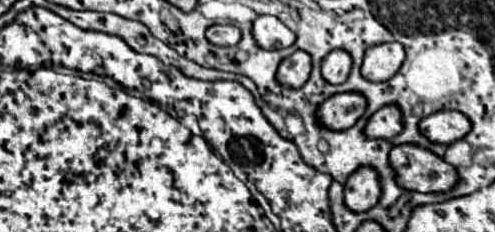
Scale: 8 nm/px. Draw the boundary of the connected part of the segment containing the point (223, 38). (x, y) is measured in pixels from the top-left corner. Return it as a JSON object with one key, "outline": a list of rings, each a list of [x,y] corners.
{"outline":[[[214,24],[206,30],[206,38],[216,46],[234,46],[238,44],[242,32],[238,26],[232,24]]]}

